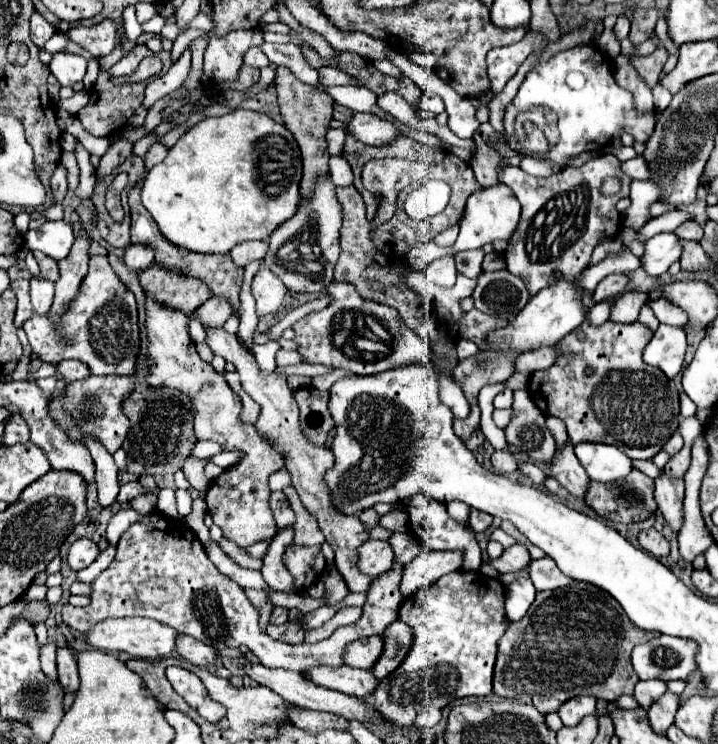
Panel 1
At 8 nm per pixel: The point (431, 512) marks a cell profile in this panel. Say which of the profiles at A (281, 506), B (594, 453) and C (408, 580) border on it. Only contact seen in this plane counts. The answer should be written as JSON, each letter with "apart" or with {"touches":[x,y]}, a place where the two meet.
{"A":"apart","B":"apart","C":{"touches":[449,550]}}

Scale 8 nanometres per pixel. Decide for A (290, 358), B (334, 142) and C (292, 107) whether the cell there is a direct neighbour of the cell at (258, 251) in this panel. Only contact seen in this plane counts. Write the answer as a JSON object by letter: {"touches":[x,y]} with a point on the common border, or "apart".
{"A":"apart","B":"apart","C":"apart"}

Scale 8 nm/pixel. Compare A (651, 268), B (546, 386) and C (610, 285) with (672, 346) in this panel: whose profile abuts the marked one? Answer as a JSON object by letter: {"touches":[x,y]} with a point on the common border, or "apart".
{"A":"apart","B":{"touches":[650,364]},"C":"apart"}

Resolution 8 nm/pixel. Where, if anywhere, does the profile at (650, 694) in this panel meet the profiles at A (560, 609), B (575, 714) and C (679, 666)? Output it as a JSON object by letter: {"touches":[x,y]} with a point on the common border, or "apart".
{"A":{"touches":[634,687]},"B":"apart","C":{"touches":[654,679]}}

